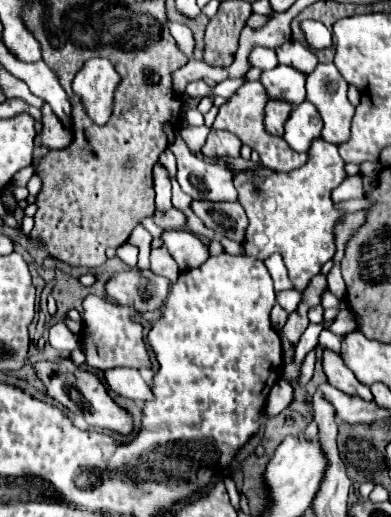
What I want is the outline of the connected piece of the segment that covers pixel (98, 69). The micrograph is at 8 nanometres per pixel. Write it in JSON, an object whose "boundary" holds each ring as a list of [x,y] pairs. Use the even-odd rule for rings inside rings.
{"boundary":[[[92,58],[89,60],[89,76],[74,78],[74,92],[84,92],[84,104],[90,118],[98,125],[108,122],[112,113],[113,98],[120,76],[109,60]]]}

